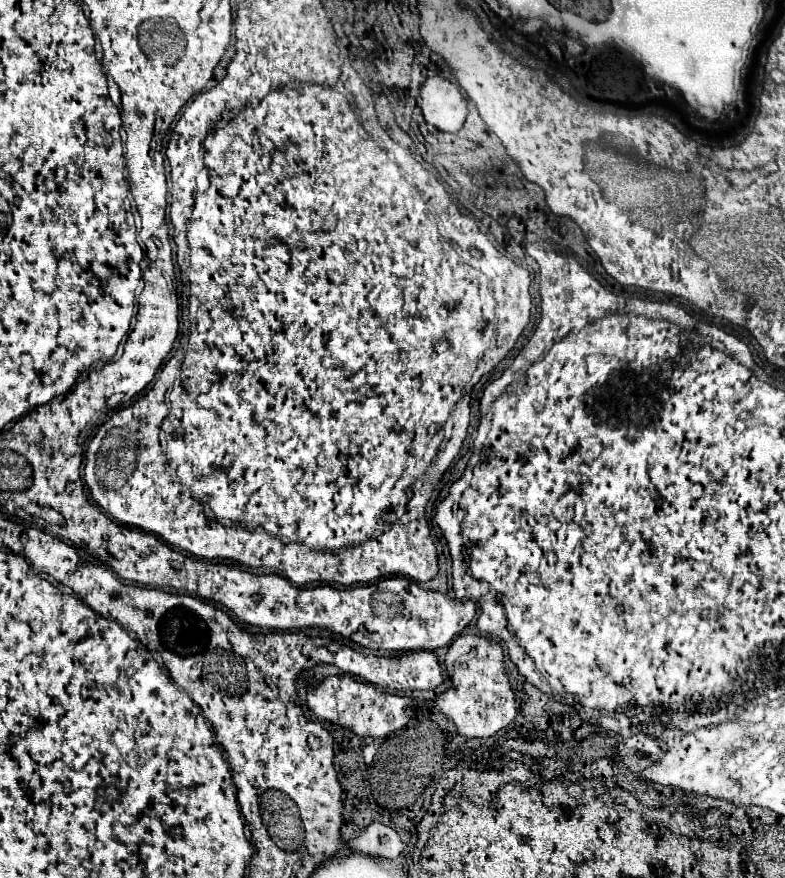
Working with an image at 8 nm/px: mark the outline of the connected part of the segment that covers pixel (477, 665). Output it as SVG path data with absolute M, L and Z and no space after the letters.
M459 635L447 649L445 667L447 675L453 681L453 687L440 694L433 704L439 712L457 725L463 737L491 737L515 719L515 693L505 673L503 649L499 643L483 635Z

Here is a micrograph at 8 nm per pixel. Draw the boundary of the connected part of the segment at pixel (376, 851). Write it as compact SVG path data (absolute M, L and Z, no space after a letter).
M378 821L368 825L357 838L347 841L347 847L355 853L385 857L385 859L397 859L403 851L399 835L391 827L385 827Z

